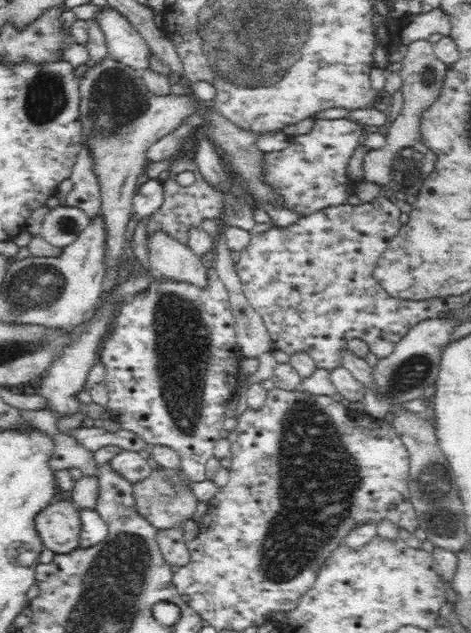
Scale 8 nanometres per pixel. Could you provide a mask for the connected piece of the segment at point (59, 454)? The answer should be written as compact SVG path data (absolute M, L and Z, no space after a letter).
M60 432L52 437L55 444L54 454L50 461L50 468L54 471L76 468L84 476L98 474L98 465L94 461L94 453L86 450L77 439L65 436Z

